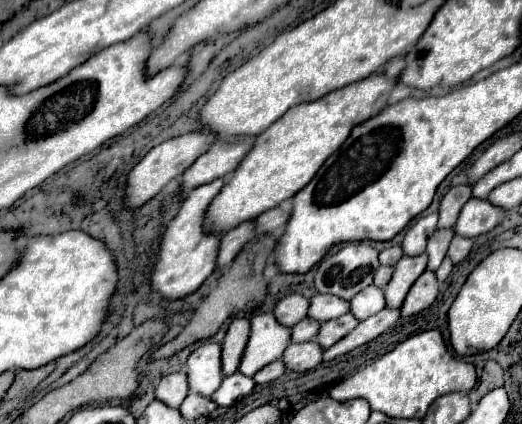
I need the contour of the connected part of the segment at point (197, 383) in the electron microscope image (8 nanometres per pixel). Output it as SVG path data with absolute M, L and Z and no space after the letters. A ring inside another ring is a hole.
M206 342L188 356L188 384L190 392L212 396L222 384L222 346Z

